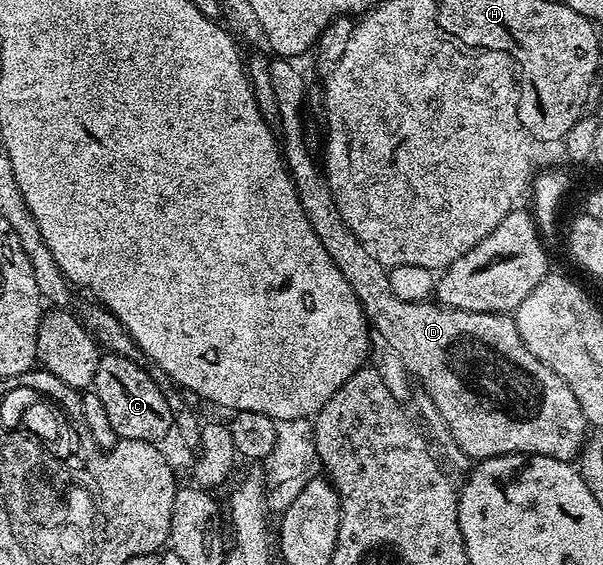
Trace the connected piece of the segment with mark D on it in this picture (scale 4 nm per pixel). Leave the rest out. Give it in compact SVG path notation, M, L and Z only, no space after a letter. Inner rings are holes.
M280 57L274 58L270 62L270 77L271 85L274 86L275 99L279 105L279 117L281 125L279 128L279 146L282 155L285 156L285 165L289 172L289 176L293 178L293 184L297 190L299 197L299 205L303 205L303 213L307 217L307 221L311 225L311 229L315 229L315 237L323 245L323 249L327 249L327 257L331 257L331 261L335 261L335 265L339 269L339 273L343 273L343 277L347 281L347 285L351 285L351 289L355 293L355 297L361 303L362 309L365 310L365 317L369 320L370 328L374 332L381 334L381 339L397 354L397 359L425 386L425 391L429 394L429 399L433 402L433 407L437 410L439 418L445 422L445 427L449 430L449 435L453 438L453 443L465 455L470 455L473 461L483 459L493 459L496 455L545 455L551 459L562 459L564 461L573 461L580 456L581 448L585 446L587 438L587 420L583 409L579 405L579 401L575 401L575 393L571 393L571 385L567 385L567 381L563 381L563 377L559 377L559 373L555 373L547 365L543 365L543 361L539 361L539 357L535 357L535 353L531 353L527 349L527 345L523 345L523 337L519 337L519 329L517 328L516 318L510 317L508 314L496 315L495 313L471 313L470 311L456 311L452 307L442 307L433 301L424 303L408 303L399 297L395 297L395 293L391 289L391 281L389 280L389 271L379 261L375 261L375 257L371 257L371 253L367 253L367 249L363 245L363 241L359 241L359 237L355 237L355 233L351 233L351 229L347 225L347 221L343 221L343 217L337 212L335 205L335 197L329 188L329 180L325 178L322 168L319 166L319 155L313 152L313 147L309 144L309 139L305 136L305 79L299 72L293 68L294 64L290 60Z

